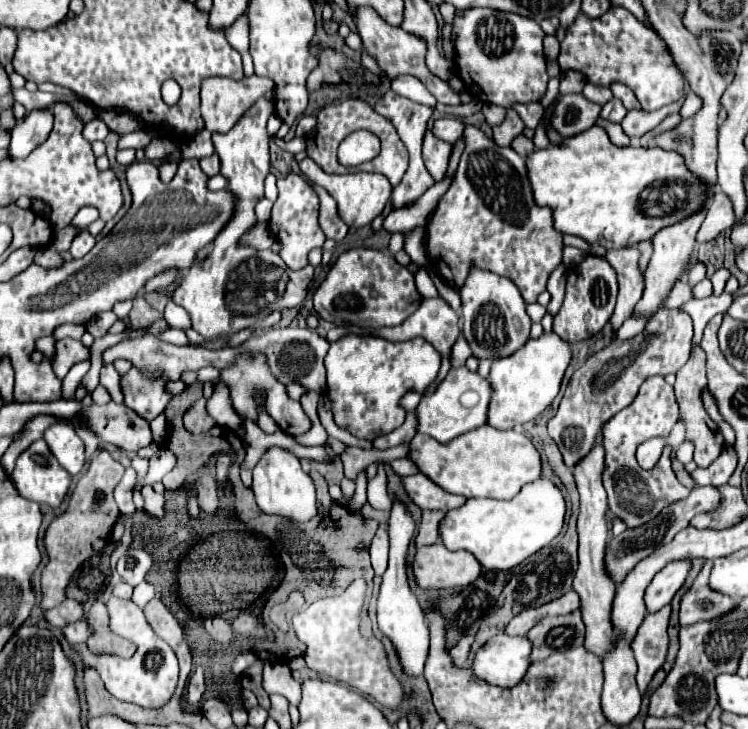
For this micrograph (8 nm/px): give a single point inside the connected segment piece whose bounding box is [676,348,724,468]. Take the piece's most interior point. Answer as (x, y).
(690, 380)

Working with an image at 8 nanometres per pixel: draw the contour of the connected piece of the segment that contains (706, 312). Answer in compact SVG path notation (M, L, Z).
M724 292L722 296L708 296L708 298L702 298L702 300L688 300L680 306L680 310L688 312L694 320L694 332L696 332L696 342L700 344L702 340L702 332L704 332L704 326L708 324L708 320L718 314L718 312L726 312L732 304L732 294Z

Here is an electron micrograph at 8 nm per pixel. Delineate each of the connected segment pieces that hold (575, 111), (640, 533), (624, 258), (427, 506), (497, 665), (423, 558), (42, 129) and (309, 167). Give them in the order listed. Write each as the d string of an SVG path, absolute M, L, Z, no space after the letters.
M566 94L560 98L552 114L552 126L566 138L576 136L596 124L600 116L600 104L590 102L584 94Z
M694 488L690 492L690 496L686 500L680 500L680 502L674 502L672 506L668 506L666 510L662 510L656 518L652 518L646 526L640 526L640 528L634 528L634 530L626 530L622 536L616 536L610 546L606 548L606 568L610 572L610 576L616 580L616 584L620 584L626 574L646 556L650 556L656 548L664 546L666 540L672 540L682 528L688 528L690 526L690 520L700 514L700 512L712 512L720 506L722 502L722 496L720 496L720 490L718 488Z
M622 248L622 250L608 250L606 260L618 274L620 294L616 302L616 310L612 314L612 326L618 330L626 318L632 316L636 302L642 298L644 292L644 276L638 266L640 250L638 248Z
M422 474L406 476L402 480L404 480L404 488L410 494L412 502L416 506L420 506L422 510L442 510L442 512L448 512L448 510L454 510L454 508L458 508L458 506L462 506L466 502L464 496L450 494L444 488L438 488L438 484L430 486L434 482L430 478L422 476Z
M498 634L476 652L472 670L494 686L512 688L522 680L532 662L530 648L532 644L526 636Z
M442 542L418 548L412 566L422 588L466 586L482 574L482 564L470 552L452 552Z
M34 110L12 130L10 140L10 156L26 158L38 144L46 140L52 128L52 112L50 110Z
M304 158L300 162L300 170L306 176L308 182L322 186L336 202L338 202L338 214L348 226L366 226L370 224L378 214L382 214L390 194L392 184L386 180L386 176L380 176L378 172L358 172L358 174L326 174L316 164L310 164L310 158Z

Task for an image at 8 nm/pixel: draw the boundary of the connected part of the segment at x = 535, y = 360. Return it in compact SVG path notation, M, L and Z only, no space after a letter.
M548 332L536 340L528 340L518 352L496 360L490 370L490 384L492 384L492 400L488 408L488 424L500 430L510 430L520 424L534 420L542 414L558 396L562 378L566 368L572 360L572 344L562 340L558 334Z

